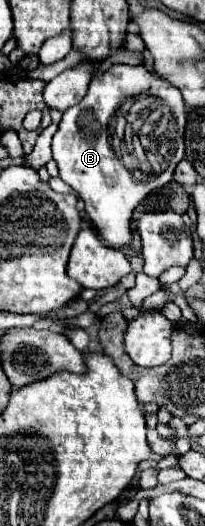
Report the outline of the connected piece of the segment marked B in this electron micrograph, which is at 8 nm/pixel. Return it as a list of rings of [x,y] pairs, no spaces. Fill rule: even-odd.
[[[115,63],[111,65],[105,73],[99,73],[93,77],[91,85],[89,85],[89,91],[87,95],[73,107],[69,107],[65,113],[63,113],[63,119],[59,123],[59,129],[57,133],[53,135],[53,159],[57,161],[57,167],[59,167],[59,177],[73,187],[73,191],[85,201],[85,211],[87,215],[91,217],[91,221],[95,223],[95,227],[99,229],[101,237],[107,241],[109,247],[125,247],[129,245],[131,241],[131,215],[133,215],[133,209],[147,197],[147,193],[151,193],[153,189],[157,187],[163,187],[171,181],[173,177],[173,171],[177,167],[177,163],[185,157],[183,153],[184,144],[184,132],[185,132],[185,115],[187,115],[187,107],[185,107],[185,101],[181,97],[179,89],[175,89],[169,81],[149,73],[145,69],[145,65],[137,65],[137,67],[131,67],[131,65],[123,65],[123,63]]]

